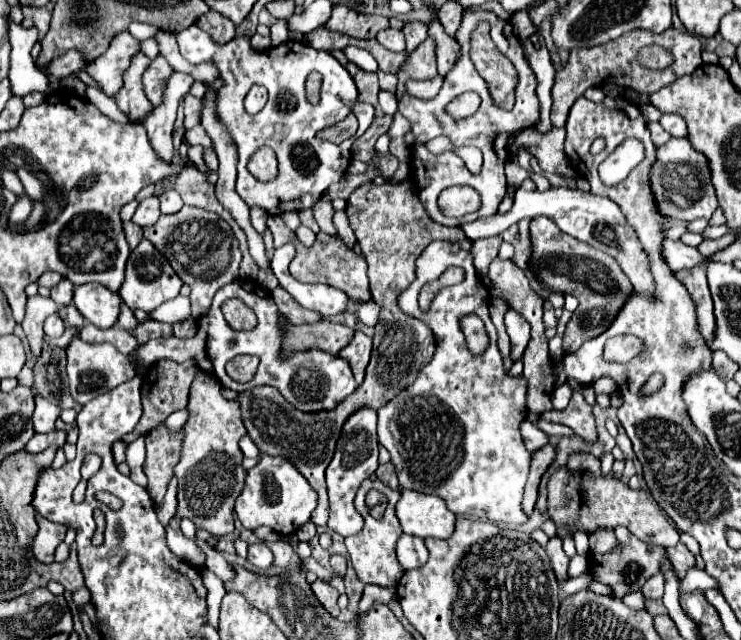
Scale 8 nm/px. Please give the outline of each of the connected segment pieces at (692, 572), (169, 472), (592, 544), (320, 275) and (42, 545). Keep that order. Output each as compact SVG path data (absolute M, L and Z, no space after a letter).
M693 567L689 569L686 576L679 581L679 594L694 591L699 589L699 591L705 591L710 588L719 589L719 585L713 577L707 575L707 571L699 569L699 567Z
M161 423L147 435L145 443L147 443L147 459L143 471L149 477L147 491L153 499L163 499L167 483L173 477L173 465L179 461L181 431L169 433Z
M599 531L599 533L593 533L591 537L589 537L589 551L591 553L607 553L607 551L611 551L613 547L615 547L617 543L615 543L615 535L613 535L613 531L609 533L605 533L605 531Z
M317 233L317 239L311 247L297 245L297 255L291 261L291 275L301 283L323 283L341 289L351 299L357 301L369 301L369 281L367 281L367 263L361 255L357 255L353 249L349 249L339 235L329 233Z
M37 515L37 523L39 523L39 533L37 533L35 543L33 543L33 553L39 561L51 563L55 547L63 541L63 537L67 533L67 527L51 523L41 515Z

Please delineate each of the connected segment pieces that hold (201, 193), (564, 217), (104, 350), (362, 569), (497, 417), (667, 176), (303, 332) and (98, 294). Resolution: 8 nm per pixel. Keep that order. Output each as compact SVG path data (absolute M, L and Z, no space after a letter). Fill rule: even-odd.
M184 160L181 162L185 167L178 175L175 190L183 199L183 203L203 207L207 211L221 215L225 221L233 221L229 217L229 213L223 209L223 205L217 203L217 199L213 195L213 185L209 185L207 176L188 166Z
M559 187L559 189L547 189L547 191L517 191L515 193L515 203L513 209L507 211L505 215L495 213L491 217L481 217L473 223L465 223L461 225L461 229L465 231L465 235L475 241L479 237L491 237L491 235L501 235L503 231L507 231L511 225L515 225L521 219L533 219L545 215L549 217L553 223L557 223L557 227L589 245L593 245L595 249L611 255L617 259L617 263L621 265L621 269L625 271L625 275L631 279L633 287L637 291L643 293L653 293L653 277L649 273L649 259L647 253L643 251L641 243L637 241L635 231L627 225L621 209L617 207L617 203L613 203L609 197L597 197L591 193L583 193L579 189L567 189L567 187Z
M75 337L73 343L67 347L67 375L69 375L71 395L81 405L85 405L87 401L95 399L97 395L103 395L103 393L115 389L117 385L133 379L135 377L135 369L129 363L127 355L119 353L113 345L109 345L109 343L91 345L91 343L85 343L79 337Z
M367 479L365 483L361 483L359 491L357 491L357 497L355 497L355 507L357 511L365 517L365 527L353 535L353 537L347 537L345 539L345 545L347 545L347 551L349 551L349 557L351 557L351 563L353 563L353 569L359 577L361 583L373 583L373 585L381 585L381 587L391 587L391 585L397 585L397 581L401 579L403 575L403 567L399 565L397 557L395 557L395 543L397 539L403 535L401 531L401 523L395 515L395 505L401 497L401 487L399 489L391 489L389 485L381 483L379 479L377 481L371 481ZM369 489L379 489L381 493L387 495L389 499L389 505L387 505L387 511L383 515L381 521L375 521L371 515L369 515L369 507L365 505L365 495L363 491L369 491Z
M427 245L417 259L415 273L417 279L401 295L399 305L407 315L417 317L431 327L437 339L437 351L421 369L415 383L389 401L387 411L379 413L379 443L391 453L391 461L397 467L403 489L429 493L429 479L443 479L437 487L431 487L431 493L441 497L455 515L525 523L527 517L521 509L521 497L531 461L531 453L523 447L519 435L519 423L527 413L525 381L511 379L503 367L501 351L497 347L497 329L487 307L489 291L485 299L481 279L473 269L473 257L469 257L469 251L459 245ZM451 265L465 267L467 277L461 283L461 289L439 289L429 311L421 311L421 289L427 283L437 281ZM465 315L481 317L491 337L489 349L481 357L473 357L467 349L465 335L461 331L461 319Z
M671 137L669 143L657 147L657 161L651 169L651 187L661 213L665 213L671 219L681 221L691 221L699 217L711 219L713 211L719 207L711 183L709 161L705 161L705 155L697 153L697 149L693 149L687 139Z
M319 321L311 325L291 325L287 323L287 333L285 333L285 353L291 351L301 351L307 347L315 349L325 349L333 355L337 355L351 339L355 329L341 325L341 323L331 323L331 321Z
M85 283L75 287L73 303L89 323L99 329L109 329L117 323L123 299L119 293L105 289L105 285Z

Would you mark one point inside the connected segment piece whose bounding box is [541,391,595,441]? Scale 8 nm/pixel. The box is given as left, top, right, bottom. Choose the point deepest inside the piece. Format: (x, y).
(578, 416)

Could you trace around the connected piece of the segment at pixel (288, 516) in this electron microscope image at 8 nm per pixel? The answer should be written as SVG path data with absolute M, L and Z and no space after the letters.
M261 455L259 463L247 471L245 489L237 497L235 513L243 523L243 527L247 529L257 529L265 525L281 535L291 535L311 519L315 505L317 505L317 493L289 461L281 457Z

